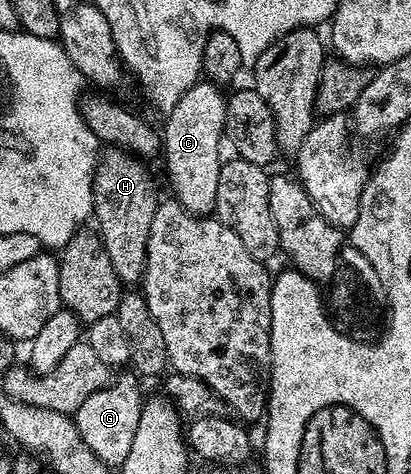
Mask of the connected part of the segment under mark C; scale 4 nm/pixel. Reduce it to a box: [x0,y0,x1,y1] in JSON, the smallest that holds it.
[161,82,227,218]

